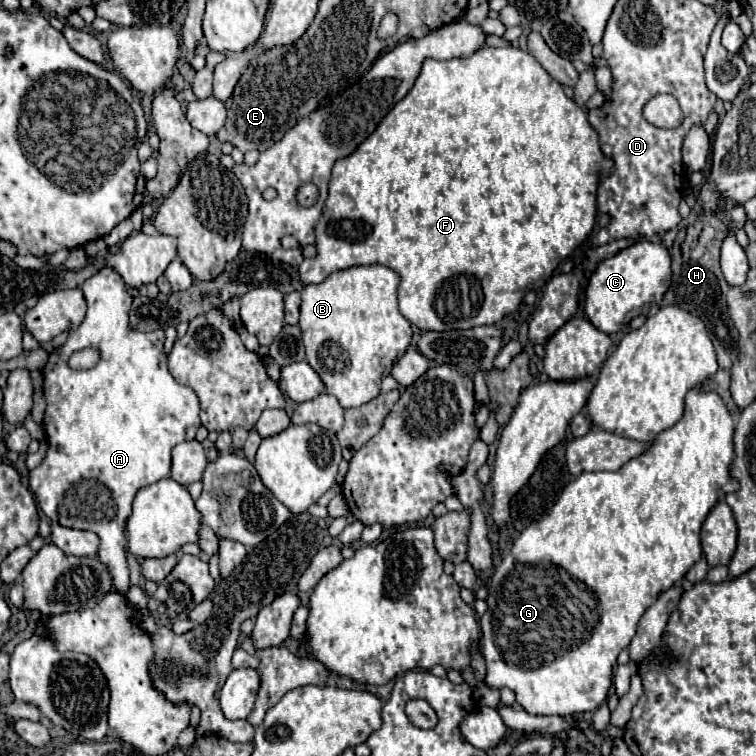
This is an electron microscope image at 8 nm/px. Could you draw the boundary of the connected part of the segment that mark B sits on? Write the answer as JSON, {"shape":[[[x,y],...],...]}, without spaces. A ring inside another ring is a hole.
{"shape":[[[354,266],[330,274],[322,284],[310,284],[302,292],[300,306],[300,328],[302,340],[306,346],[308,364],[318,372],[320,380],[326,386],[326,394],[334,394],[342,408],[358,408],[380,394],[380,382],[394,362],[408,350],[412,340],[410,322],[400,314],[396,288],[398,274],[386,266]]]}

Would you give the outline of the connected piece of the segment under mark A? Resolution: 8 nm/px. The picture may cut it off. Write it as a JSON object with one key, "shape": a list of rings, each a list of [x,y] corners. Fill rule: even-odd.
{"shape":[[[104,266],[82,284],[82,292],[88,302],[84,322],[70,330],[64,346],[52,352],[48,364],[44,366],[44,398],[48,404],[44,430],[48,436],[48,450],[40,466],[30,470],[30,490],[52,524],[62,524],[74,530],[90,530],[100,536],[98,556],[110,572],[112,592],[126,594],[126,588],[130,586],[126,520],[132,512],[132,500],[140,488],[150,486],[170,474],[172,448],[180,442],[194,440],[194,434],[200,428],[200,406],[194,390],[178,384],[166,368],[166,354],[162,352],[164,330],[154,330],[148,334],[130,330],[128,310],[132,296],[128,294],[126,284],[116,270]],[[88,346],[100,350],[100,362],[90,370],[70,370],[70,354]],[[90,480],[100,482],[102,488],[108,490],[72,490],[84,488],[80,484]]]}

